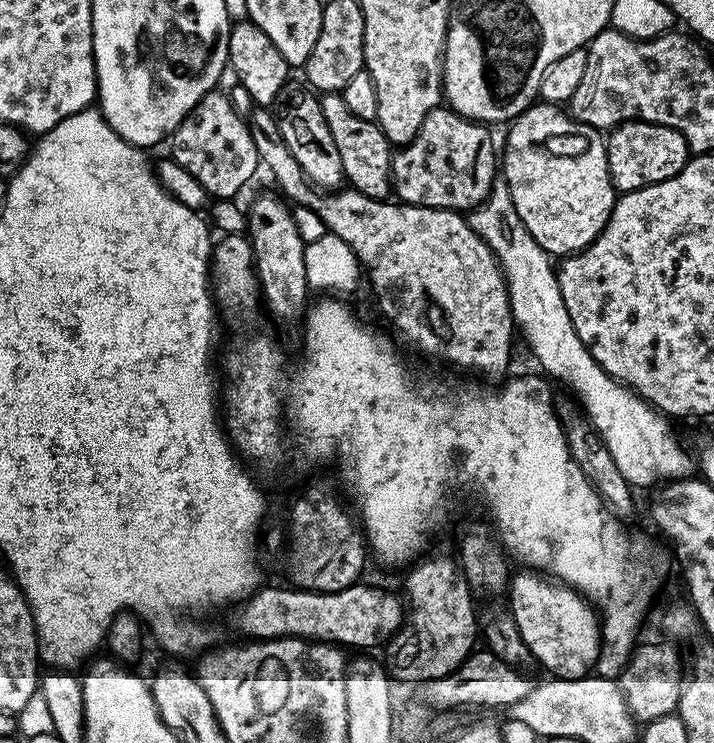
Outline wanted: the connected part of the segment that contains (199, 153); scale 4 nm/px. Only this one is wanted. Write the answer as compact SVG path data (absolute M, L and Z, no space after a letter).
M213 90L182 118L180 125L170 137L172 152L170 159L178 162L182 170L194 174L198 182L207 190L209 197L219 200L232 200L247 186L261 167L260 155L254 146L254 138L248 129L248 121L232 104L227 91Z

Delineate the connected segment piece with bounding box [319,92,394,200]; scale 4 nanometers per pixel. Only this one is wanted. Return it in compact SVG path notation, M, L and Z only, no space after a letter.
M325 92L319 97L322 118L326 118L326 127L334 137L334 146L338 149L338 158L342 158L344 179L357 192L366 194L375 200L388 200L393 195L392 153L394 146L375 120L358 118L350 106L346 106L343 95L338 92Z

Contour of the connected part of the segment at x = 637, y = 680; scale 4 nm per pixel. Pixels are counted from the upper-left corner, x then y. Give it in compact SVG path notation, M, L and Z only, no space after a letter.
M672 642L644 644L633 647L627 664L620 672L618 683L632 719L637 722L657 720L673 715L680 706L680 691L684 685L686 664L680 661L680 652Z

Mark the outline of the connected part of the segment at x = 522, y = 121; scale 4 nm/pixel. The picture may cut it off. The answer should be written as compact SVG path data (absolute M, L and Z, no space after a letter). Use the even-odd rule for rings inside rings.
M537 102L511 121L508 141L502 144L502 180L510 190L514 210L522 218L522 226L530 230L534 242L553 257L567 258L590 246L602 234L614 210L618 193L610 178L608 145L601 129L592 128L575 120L563 107L547 102ZM544 160L560 160L568 172L544 172Z

